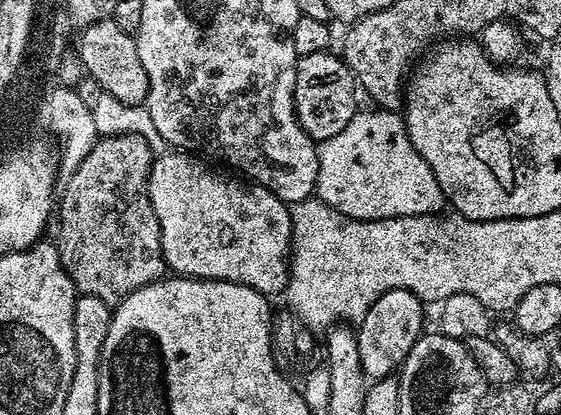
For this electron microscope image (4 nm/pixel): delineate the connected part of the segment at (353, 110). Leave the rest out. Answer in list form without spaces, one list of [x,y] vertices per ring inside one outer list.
[[[331,50],[310,53],[299,56],[296,61],[294,77],[296,120],[300,122],[304,132],[317,141],[337,136],[358,112],[356,78],[352,76],[352,70],[345,65],[343,58],[339,54],[332,54]]]

